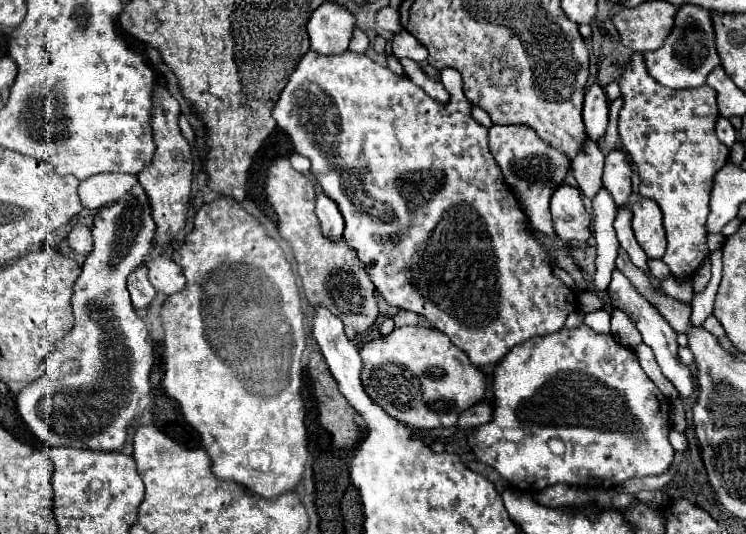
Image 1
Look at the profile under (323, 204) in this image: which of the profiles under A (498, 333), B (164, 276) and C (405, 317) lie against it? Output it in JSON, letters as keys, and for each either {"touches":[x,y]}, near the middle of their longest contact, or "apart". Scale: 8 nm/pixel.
{"A":{"touches":[339,210]},"B":"apart","C":"apart"}

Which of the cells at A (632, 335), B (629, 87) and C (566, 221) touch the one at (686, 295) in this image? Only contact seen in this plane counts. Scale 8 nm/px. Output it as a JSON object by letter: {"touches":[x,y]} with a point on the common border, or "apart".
{"A":"apart","B":{"touches":[680,278]},"C":"apart"}

